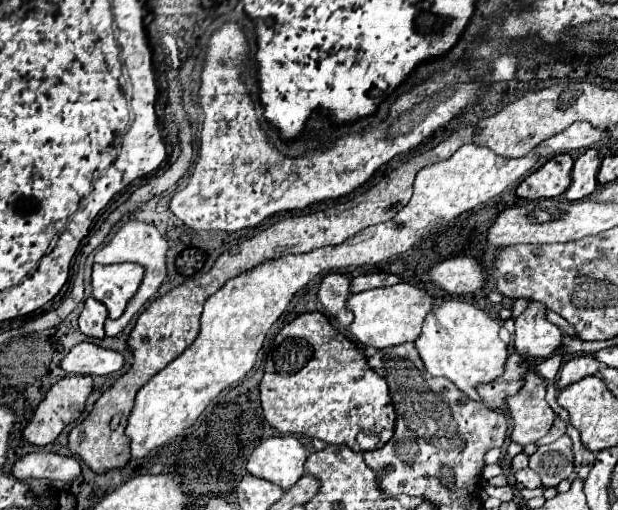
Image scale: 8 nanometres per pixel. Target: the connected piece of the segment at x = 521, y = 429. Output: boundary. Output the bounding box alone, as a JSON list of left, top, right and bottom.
[506,371,556,445]

